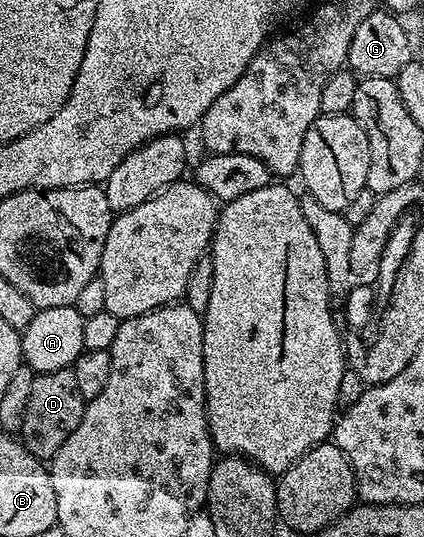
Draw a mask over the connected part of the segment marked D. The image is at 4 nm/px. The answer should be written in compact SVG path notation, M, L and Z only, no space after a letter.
M71 369L38 373L31 384L31 400L27 400L27 416L23 416L20 441L34 456L42 460L52 460L55 452L63 448L63 440L79 428L87 400L79 392L75 372Z

